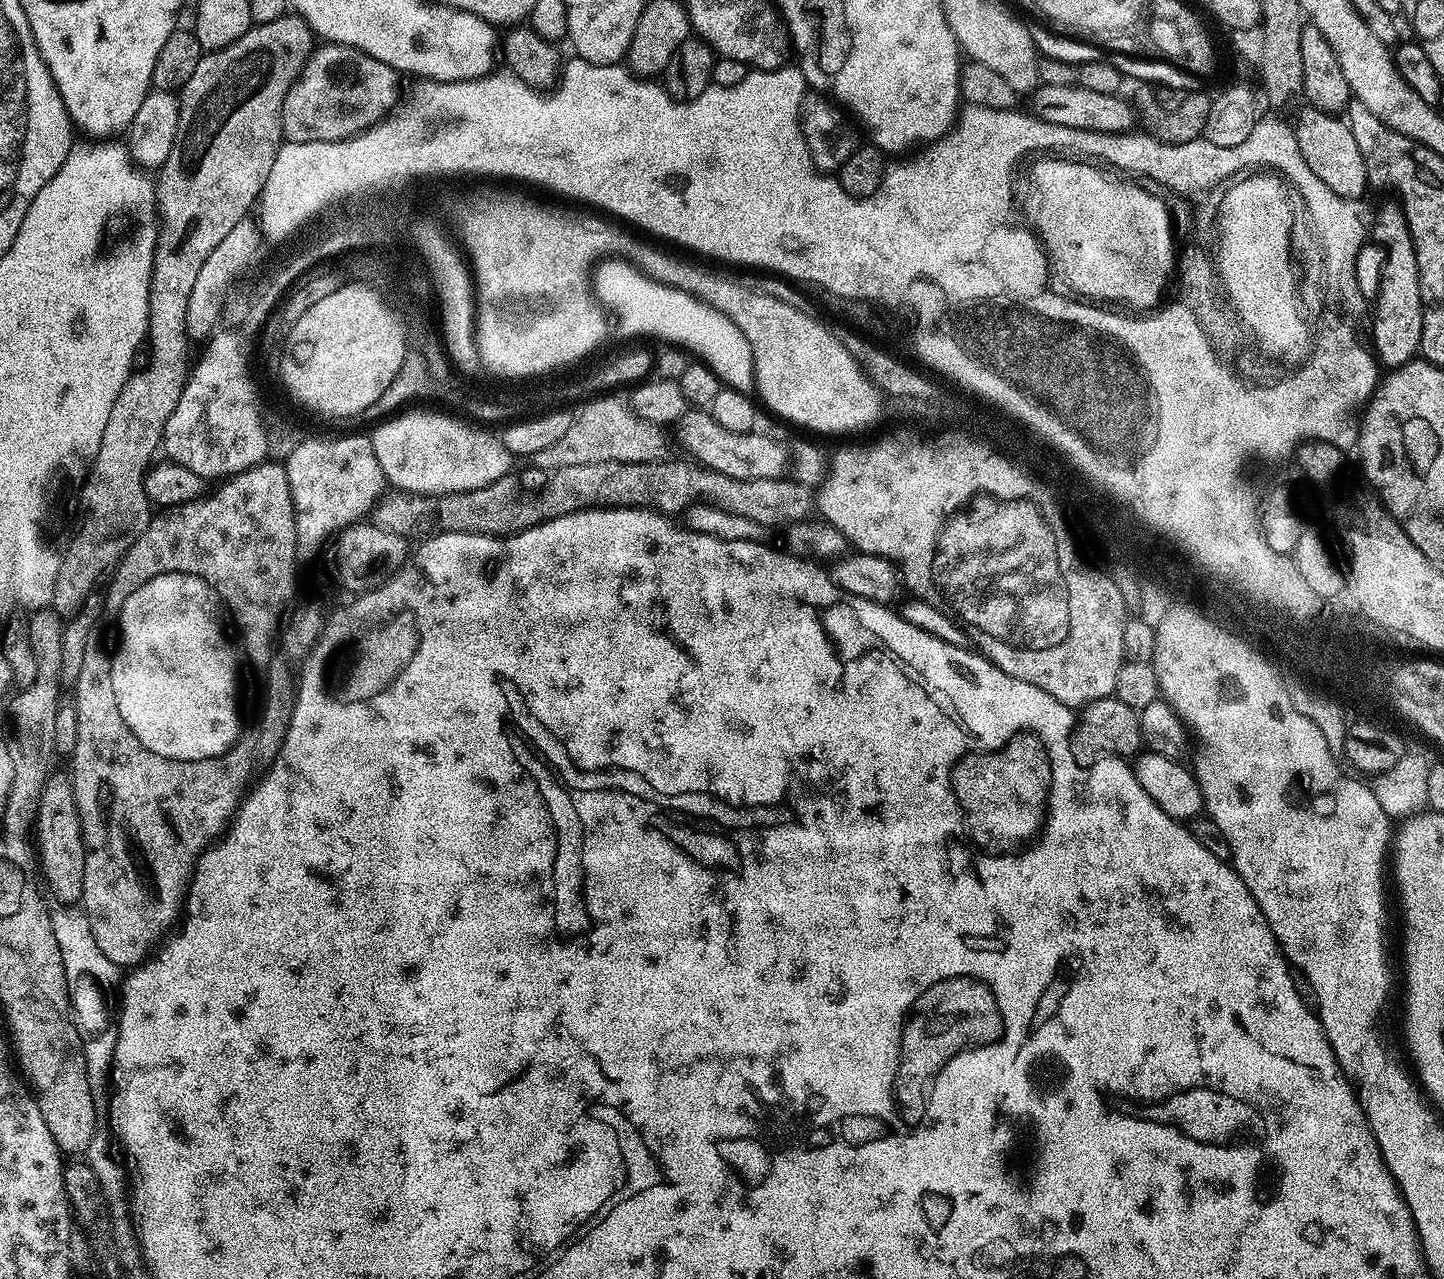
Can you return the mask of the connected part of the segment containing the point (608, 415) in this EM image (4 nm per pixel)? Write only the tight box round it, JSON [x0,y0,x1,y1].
[528,396,671,472]

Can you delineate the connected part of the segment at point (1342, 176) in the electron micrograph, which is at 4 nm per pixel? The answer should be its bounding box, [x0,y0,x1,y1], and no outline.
[1294,106,1369,202]

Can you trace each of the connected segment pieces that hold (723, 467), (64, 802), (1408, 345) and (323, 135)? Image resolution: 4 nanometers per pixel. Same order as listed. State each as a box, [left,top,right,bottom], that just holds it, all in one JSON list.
[[678,410,790,480],[34,770,86,905],[1370,211,1426,370],[280,43,394,144]]

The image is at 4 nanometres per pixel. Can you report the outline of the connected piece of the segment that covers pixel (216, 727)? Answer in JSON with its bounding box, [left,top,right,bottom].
[112,572,242,758]

